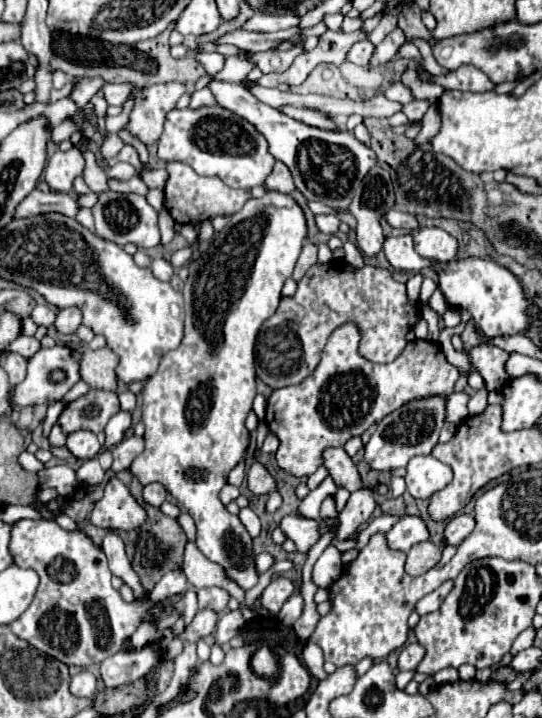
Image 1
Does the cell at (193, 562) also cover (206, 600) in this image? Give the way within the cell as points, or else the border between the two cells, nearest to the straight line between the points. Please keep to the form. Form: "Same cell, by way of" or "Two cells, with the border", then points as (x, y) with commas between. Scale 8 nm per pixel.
Two cells, with the border (196, 590), (200, 590), (201, 588), (206, 587), (218, 586), (227, 590), (227, 592), (229, 592), (229, 594), (232, 597)

